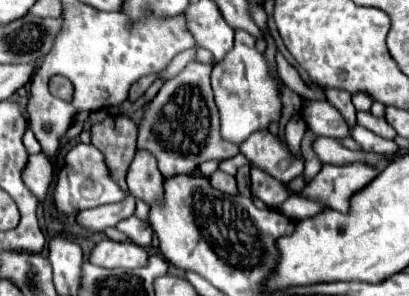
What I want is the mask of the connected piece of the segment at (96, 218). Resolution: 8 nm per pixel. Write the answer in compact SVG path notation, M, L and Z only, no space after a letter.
M128 195L120 203L112 203L112 205L104 205L104 207L96 207L96 209L78 213L76 223L88 231L102 233L106 227L114 227L118 221L134 215L134 203L136 201L132 199L132 195Z

